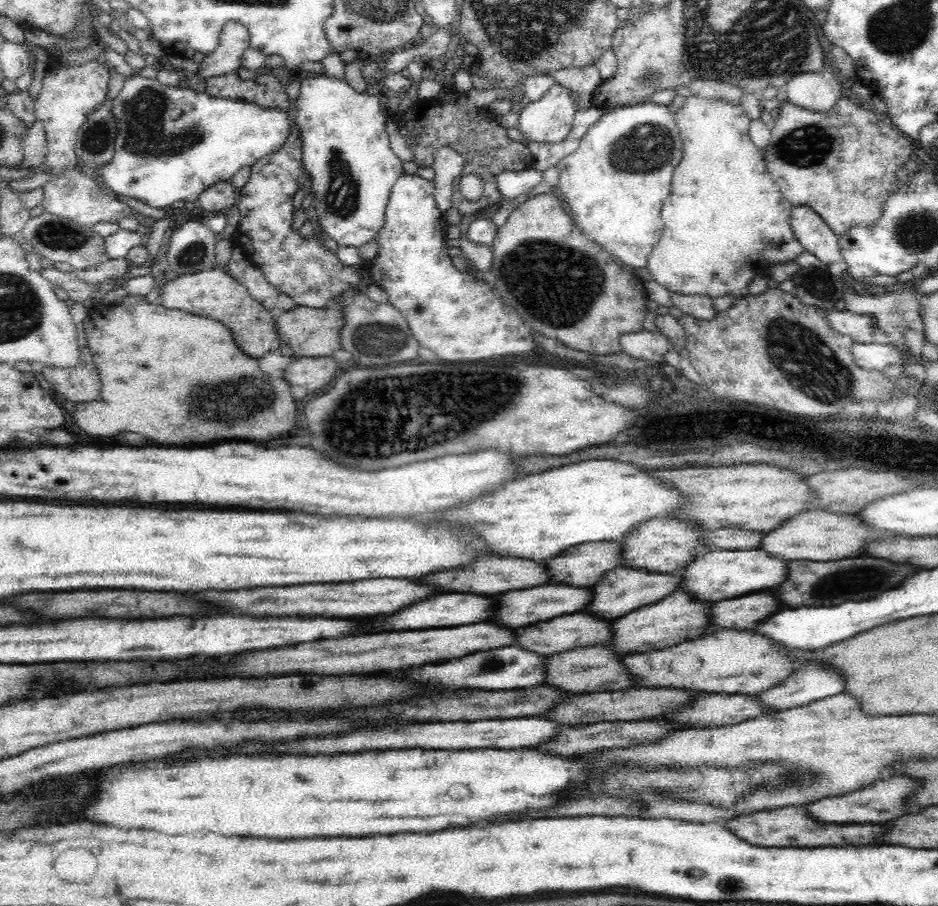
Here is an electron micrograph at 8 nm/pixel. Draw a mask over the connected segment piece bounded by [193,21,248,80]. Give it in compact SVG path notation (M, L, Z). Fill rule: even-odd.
M228 21L221 32L218 46L212 54L206 55L198 63L196 77L214 78L226 74L237 74L242 66L242 54L248 48L246 27L234 21Z

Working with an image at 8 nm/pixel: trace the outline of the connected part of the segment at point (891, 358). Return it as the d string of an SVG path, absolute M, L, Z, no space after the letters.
M853 343L852 357L855 364L864 370L877 370L881 373L890 366L903 362L903 354L894 346L889 344L874 343L870 344Z

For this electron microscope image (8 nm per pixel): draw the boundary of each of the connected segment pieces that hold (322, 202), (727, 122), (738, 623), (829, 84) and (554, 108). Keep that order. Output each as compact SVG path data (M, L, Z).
M308 75L302 80L300 96L296 100L298 122L303 138L302 159L304 168L312 176L312 190L316 194L316 214L332 240L340 246L360 248L372 241L385 225L384 210L392 185L405 174L403 162L392 151L386 125L389 121L386 108L377 97L358 94L347 82L325 78L323 75Z
M694 96L694 98L686 98L684 108L680 108L678 112L673 113L673 116L680 129L682 141L684 141L684 157L682 157L676 170L674 170L672 196L662 206L664 228L658 244L654 246L652 254L649 254L647 268L650 270L653 280L664 286L666 290L670 290L671 293L704 294L708 297L718 298L718 296L730 292L730 294L740 296L754 276L766 273L766 266L776 264L776 262L792 262L804 250L804 247L799 243L799 239L796 239L795 234L792 233L791 224L789 223L794 206L792 206L791 202L784 199L778 185L772 180L771 174L767 171L760 152L751 142L748 134L751 119L740 104L730 104L725 99L703 99Z
M768 592L712 603L709 616L712 616L712 623L718 628L749 631L782 607L773 594Z
M831 73L800 74L786 84L788 103L810 111L832 111L843 98L843 87Z
M561 85L552 86L552 88L548 90L548 94L542 97L542 100L529 103L525 108L522 109L522 112L520 112L518 116L518 123L511 131L511 135L516 139L514 134L520 133L520 142L524 146L530 146L530 144L560 144L560 142L564 142L566 140L566 136L568 136L568 133L570 130L572 130L576 114L577 110L575 110L569 91L564 89Z

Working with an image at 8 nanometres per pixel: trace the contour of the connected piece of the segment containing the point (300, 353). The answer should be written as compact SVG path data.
M333 303L328 307L299 306L291 311L283 312L276 319L281 342L292 349L292 360L298 358L331 357L336 350L340 350L340 328L344 326L343 305Z

